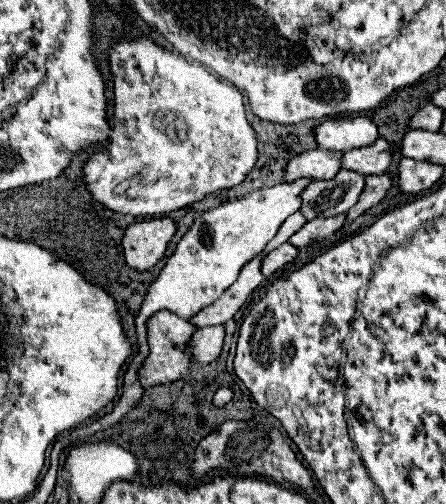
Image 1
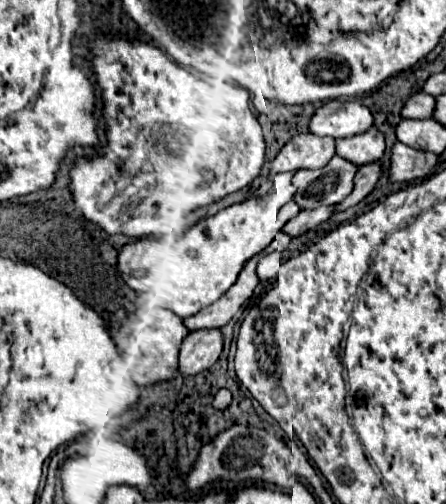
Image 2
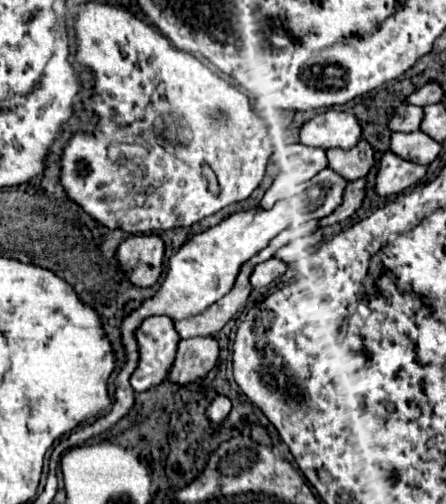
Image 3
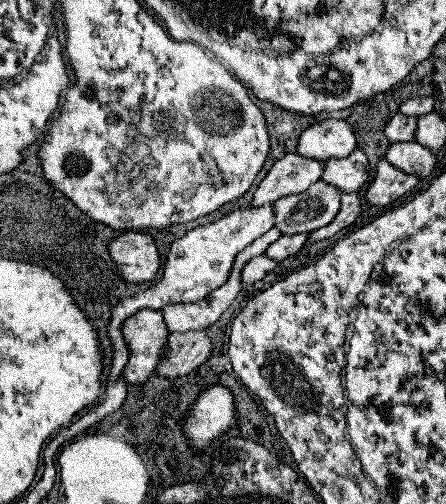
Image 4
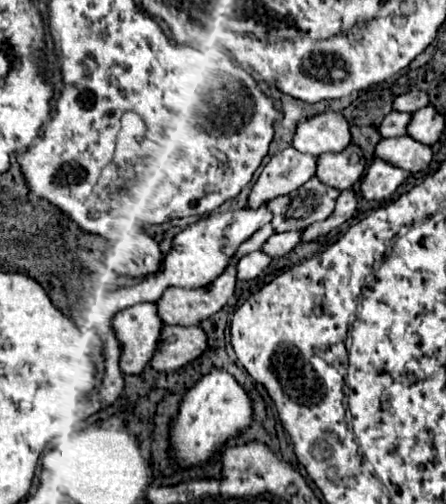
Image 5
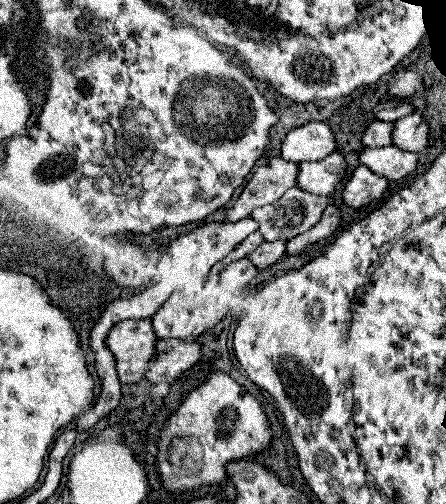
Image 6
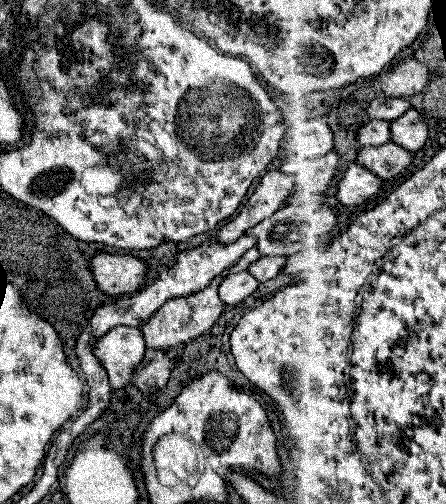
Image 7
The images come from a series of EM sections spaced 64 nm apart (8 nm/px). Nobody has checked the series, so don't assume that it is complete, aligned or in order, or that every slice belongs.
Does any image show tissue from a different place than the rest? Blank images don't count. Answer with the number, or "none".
none

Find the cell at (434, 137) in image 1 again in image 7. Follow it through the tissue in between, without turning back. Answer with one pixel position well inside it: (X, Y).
(390, 160)

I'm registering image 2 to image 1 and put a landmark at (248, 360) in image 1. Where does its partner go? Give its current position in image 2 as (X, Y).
(251, 361)

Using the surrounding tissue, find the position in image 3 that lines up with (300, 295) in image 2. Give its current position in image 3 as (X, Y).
(303, 318)

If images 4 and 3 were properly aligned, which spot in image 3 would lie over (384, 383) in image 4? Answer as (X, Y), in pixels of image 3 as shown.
(381, 376)

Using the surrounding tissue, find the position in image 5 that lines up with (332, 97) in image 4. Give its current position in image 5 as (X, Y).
(335, 89)

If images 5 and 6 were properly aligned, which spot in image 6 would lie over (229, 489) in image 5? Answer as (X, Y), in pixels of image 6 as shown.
(231, 500)

